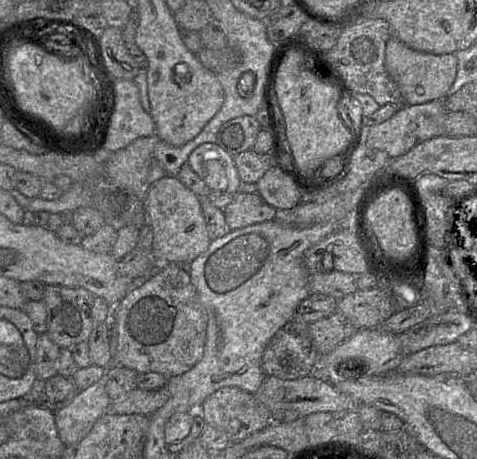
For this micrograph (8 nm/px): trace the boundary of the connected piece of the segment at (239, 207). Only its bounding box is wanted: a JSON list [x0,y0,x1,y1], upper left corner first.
[223,192,280,230]

